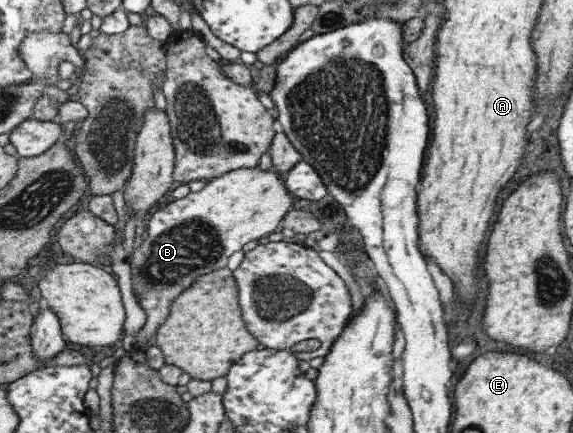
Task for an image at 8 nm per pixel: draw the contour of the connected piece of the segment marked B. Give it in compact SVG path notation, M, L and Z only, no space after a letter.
M254 166L209 179L199 191L188 192L147 216L143 227L148 235L128 258L131 289L146 314L134 348L145 341L154 345L155 331L164 321L172 297L201 275L224 267L228 256L244 243L277 231L291 205L292 197L277 171Z

